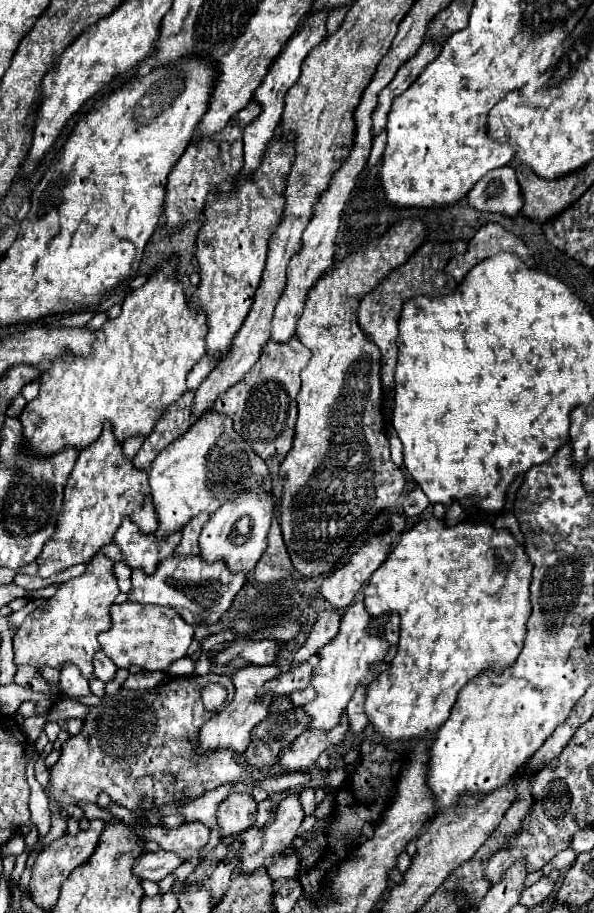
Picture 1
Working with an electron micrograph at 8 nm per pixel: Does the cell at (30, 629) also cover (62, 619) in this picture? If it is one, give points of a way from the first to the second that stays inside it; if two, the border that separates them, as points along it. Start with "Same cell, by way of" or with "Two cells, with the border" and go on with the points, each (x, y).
Same cell, by way of (31, 629), (38, 638)

